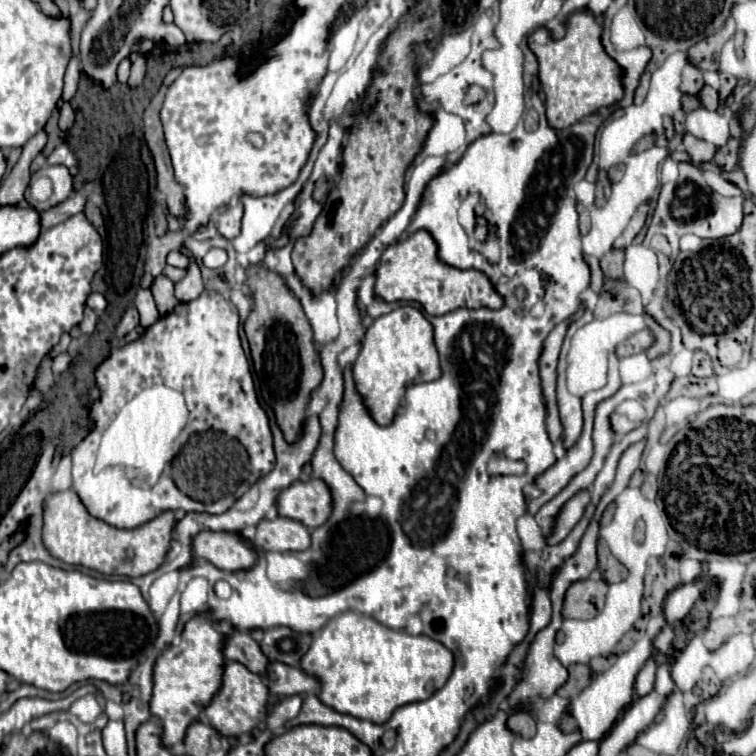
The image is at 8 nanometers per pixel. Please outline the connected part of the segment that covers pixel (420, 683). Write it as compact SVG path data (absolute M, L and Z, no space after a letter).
M344 611L314 635L312 647L300 661L300 667L320 679L322 689L318 697L326 705L358 719L386 723L394 709L432 697L448 681L454 655L426 635L394 631L368 615Z

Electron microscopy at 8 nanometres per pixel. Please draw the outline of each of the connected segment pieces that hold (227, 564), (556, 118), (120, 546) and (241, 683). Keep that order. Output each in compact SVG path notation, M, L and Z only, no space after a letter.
M202 531L194 543L194 555L204 557L224 571L250 569L256 563L256 551L252 551L236 533Z
M590 11L572 13L562 39L552 39L552 33L540 27L530 35L528 45L540 61L538 75L546 95L546 117L550 127L566 129L600 107L610 107L624 97L624 69L604 51L602 25Z
M60 491L48 497L48 511L44 511L44 545L54 557L70 565L90 567L104 575L140 577L156 571L164 563L174 525L174 511L164 511L160 517L136 529L116 529L92 517L74 491Z
M236 661L226 663L222 681L224 681L222 689L212 699L212 703L204 709L204 713L208 717L206 719L208 725L212 725L224 737L240 737L244 733L252 733L258 727L258 723L262 723L266 719L266 711L268 711L268 685L266 685L266 681Z

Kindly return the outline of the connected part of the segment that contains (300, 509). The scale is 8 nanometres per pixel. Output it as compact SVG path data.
M322 479L292 483L292 487L280 493L278 513L304 523L308 529L324 525L332 515L332 495L328 485Z

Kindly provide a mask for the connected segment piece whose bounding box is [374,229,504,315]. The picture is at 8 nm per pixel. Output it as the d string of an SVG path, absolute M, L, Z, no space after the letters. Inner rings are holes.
M416 231L406 241L390 245L376 271L376 295L384 301L418 301L428 315L444 315L460 307L468 309L500 309L502 295L494 289L490 279L476 269L458 269L446 265L438 257L438 245L428 231Z

